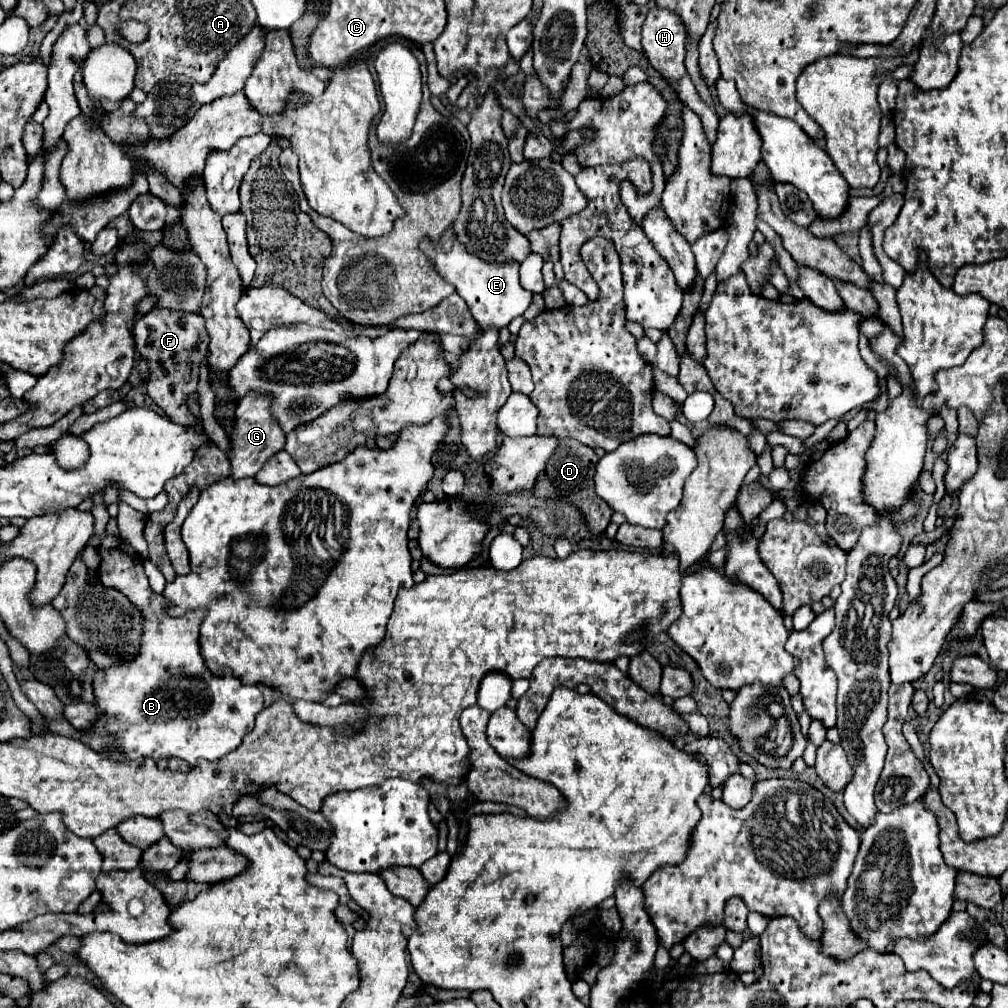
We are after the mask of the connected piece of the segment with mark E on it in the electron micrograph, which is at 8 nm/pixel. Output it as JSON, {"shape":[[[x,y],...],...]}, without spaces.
{"shape":[[[447,230],[441,240],[437,244],[425,240],[421,242],[421,250],[425,254],[429,254],[429,258],[433,260],[437,272],[457,288],[457,294],[465,300],[465,304],[469,306],[471,316],[475,318],[475,322],[487,330],[487,328],[505,328],[509,326],[509,322],[515,316],[521,316],[527,306],[531,304],[531,292],[523,290],[519,284],[519,266],[517,264],[485,264],[483,260],[475,258],[473,254],[469,254],[459,242],[457,238],[453,238],[453,232]]]}

